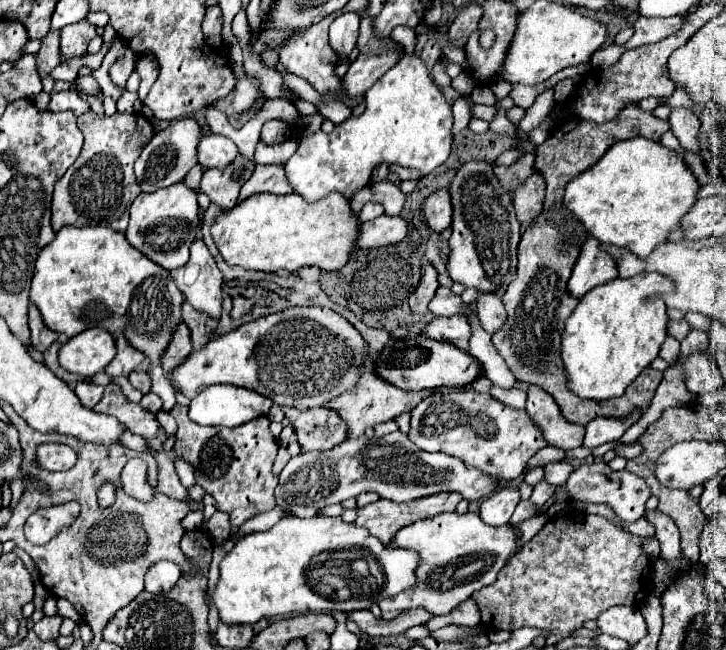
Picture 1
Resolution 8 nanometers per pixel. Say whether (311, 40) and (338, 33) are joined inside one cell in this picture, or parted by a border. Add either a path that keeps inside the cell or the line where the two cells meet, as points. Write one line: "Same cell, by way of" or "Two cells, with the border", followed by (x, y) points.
Two cells, with the border (338, 13), (338, 16), (331, 22), (328, 37), (332, 49), (341, 58)

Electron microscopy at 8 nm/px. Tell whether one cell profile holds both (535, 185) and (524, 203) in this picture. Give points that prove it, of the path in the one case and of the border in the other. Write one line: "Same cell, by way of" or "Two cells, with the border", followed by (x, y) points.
Same cell, by way of (526, 193)

